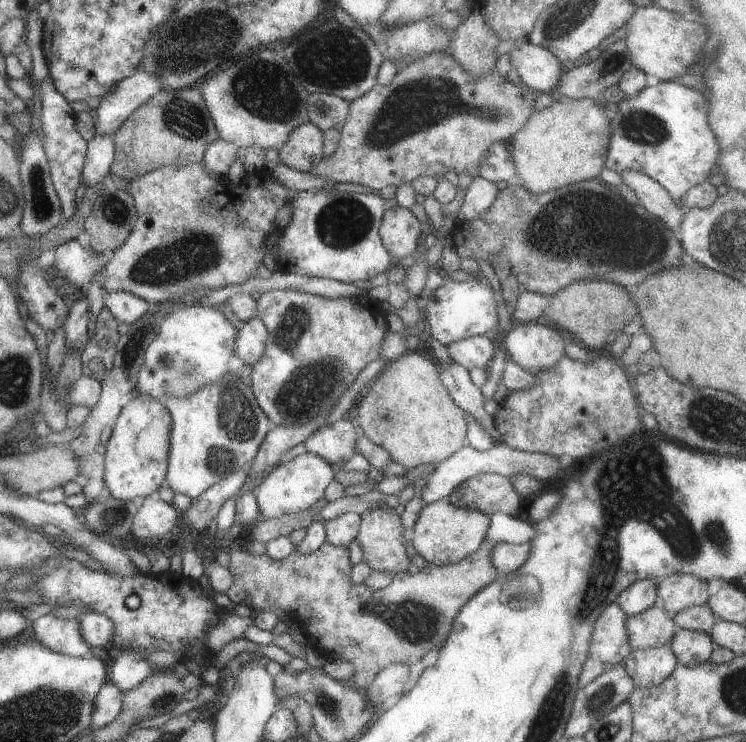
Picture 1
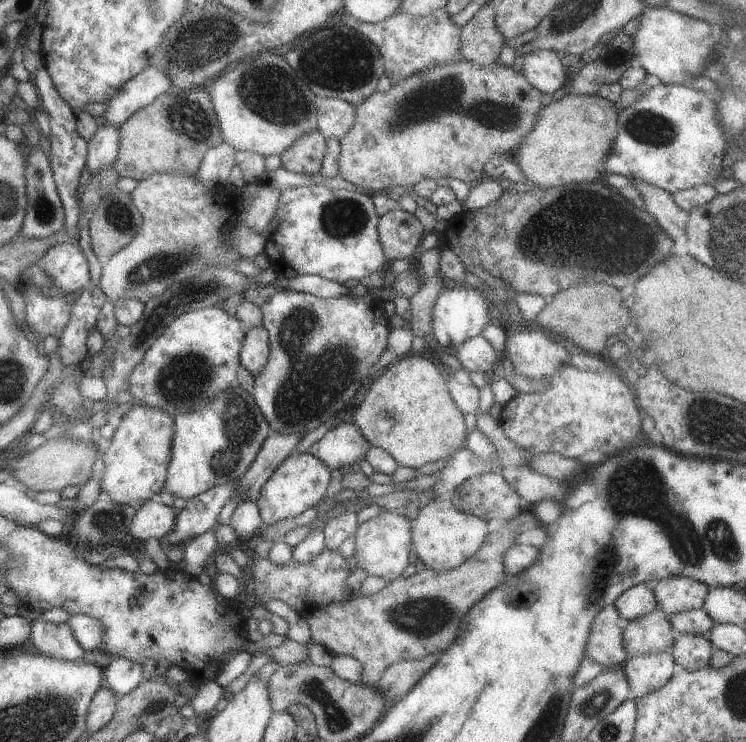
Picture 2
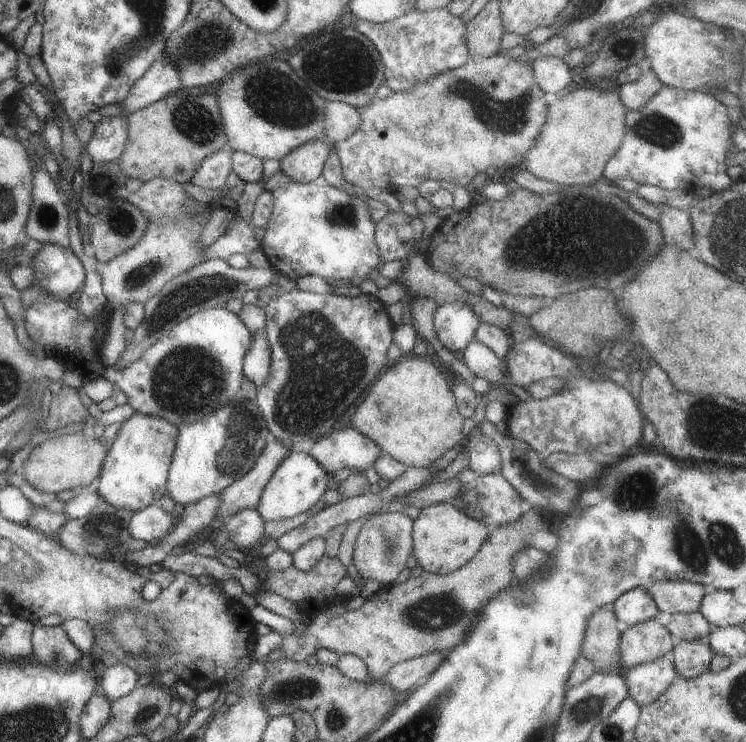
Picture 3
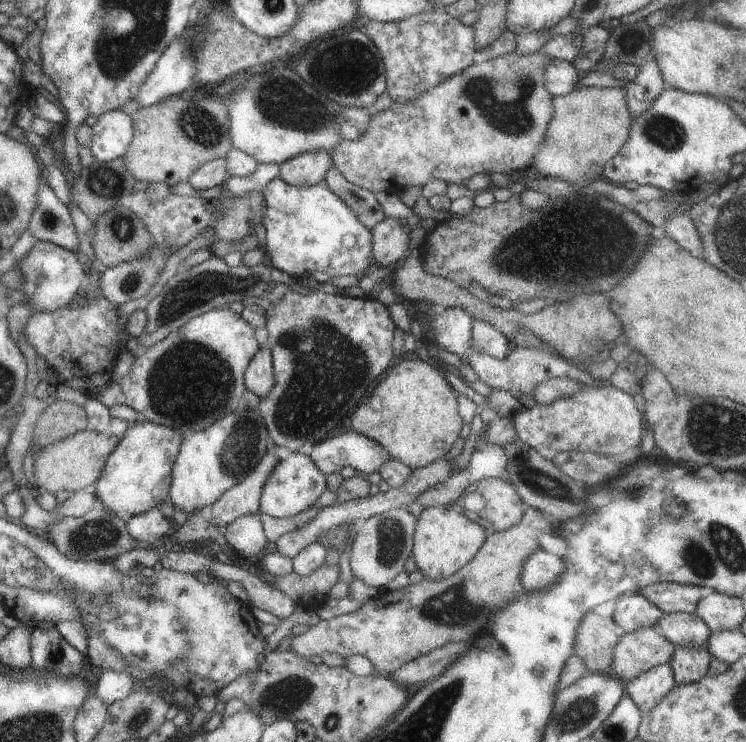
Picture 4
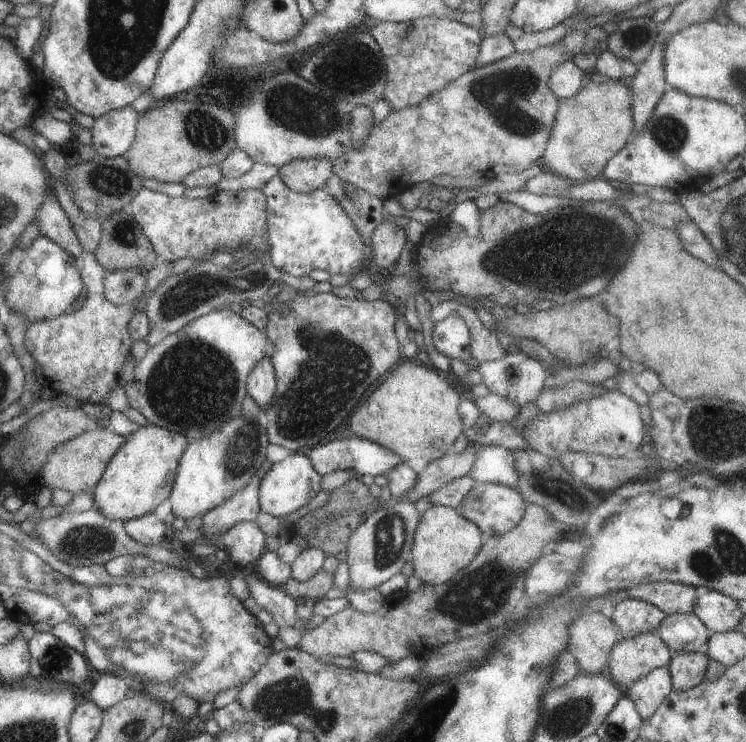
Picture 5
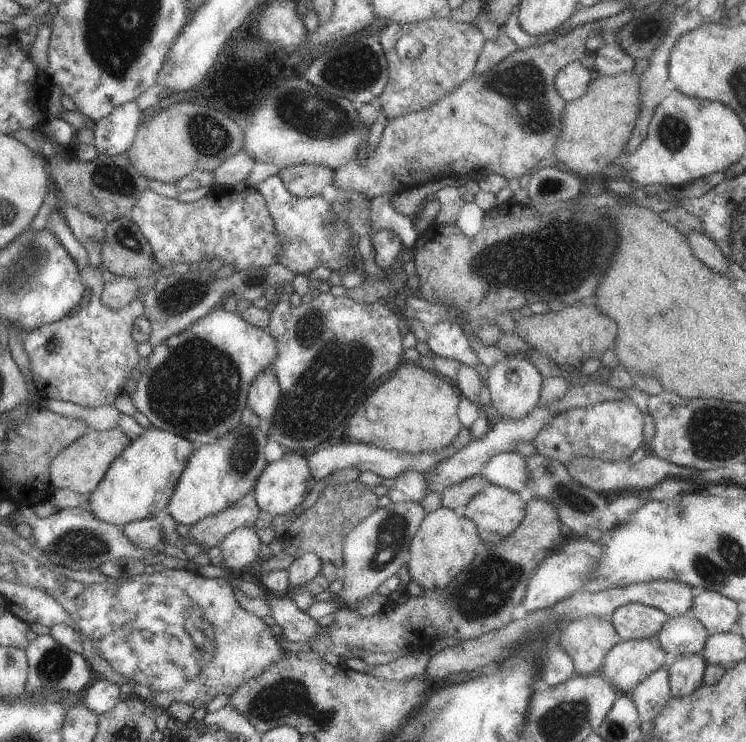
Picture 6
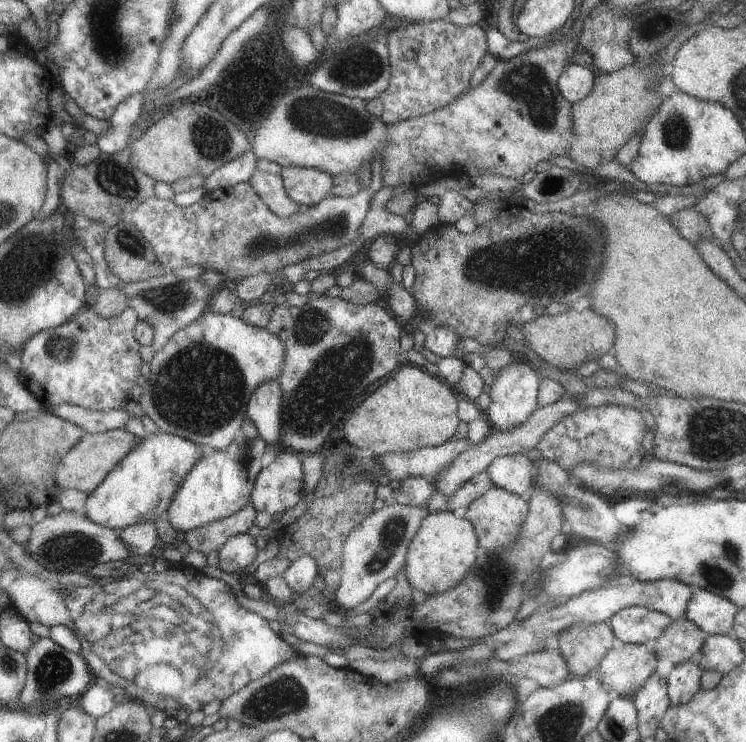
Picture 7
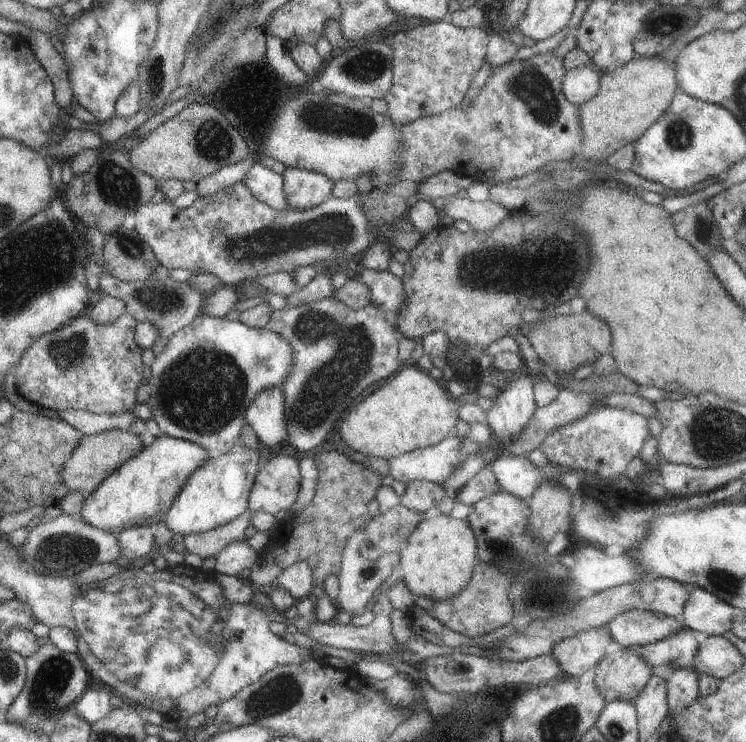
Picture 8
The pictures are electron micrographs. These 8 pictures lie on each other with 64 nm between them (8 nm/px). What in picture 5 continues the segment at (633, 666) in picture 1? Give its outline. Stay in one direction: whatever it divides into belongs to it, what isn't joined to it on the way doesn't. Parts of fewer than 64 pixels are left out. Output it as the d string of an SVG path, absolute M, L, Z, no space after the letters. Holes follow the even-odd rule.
M666 665L655 668L624 691L633 700L644 721L656 712L668 693L673 691L669 667Z

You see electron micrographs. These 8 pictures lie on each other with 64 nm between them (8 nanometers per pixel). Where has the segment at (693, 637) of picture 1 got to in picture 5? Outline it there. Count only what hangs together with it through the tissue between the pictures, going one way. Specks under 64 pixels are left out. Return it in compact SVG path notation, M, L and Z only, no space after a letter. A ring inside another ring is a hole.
M678 653L671 659L669 671L674 691L683 691L694 688L705 680L705 672L710 658L704 653Z

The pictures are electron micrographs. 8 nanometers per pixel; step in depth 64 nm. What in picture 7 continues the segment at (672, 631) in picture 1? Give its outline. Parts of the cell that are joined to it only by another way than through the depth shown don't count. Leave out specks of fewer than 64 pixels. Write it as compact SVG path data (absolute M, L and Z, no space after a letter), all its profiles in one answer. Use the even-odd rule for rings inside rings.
M628 643L620 649L610 649L598 663L599 681L618 697L632 698L636 691L652 676L657 667L657 658L651 644L635 645Z

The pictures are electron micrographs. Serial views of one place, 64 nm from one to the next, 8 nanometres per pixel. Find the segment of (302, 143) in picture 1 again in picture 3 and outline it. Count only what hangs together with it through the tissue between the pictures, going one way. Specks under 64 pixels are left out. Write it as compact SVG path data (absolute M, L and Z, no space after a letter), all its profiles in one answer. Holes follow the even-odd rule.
M310 141L281 158L281 171L296 183L311 183L324 170L331 148L324 141Z

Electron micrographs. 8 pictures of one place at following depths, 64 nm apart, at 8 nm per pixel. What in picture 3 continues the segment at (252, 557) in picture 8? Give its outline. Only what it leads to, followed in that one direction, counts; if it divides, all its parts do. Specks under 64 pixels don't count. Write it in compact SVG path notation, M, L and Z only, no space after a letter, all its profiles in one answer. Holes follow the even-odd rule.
M244 509L228 518L222 527L229 534L229 545L249 552L265 542L264 523L256 509Z

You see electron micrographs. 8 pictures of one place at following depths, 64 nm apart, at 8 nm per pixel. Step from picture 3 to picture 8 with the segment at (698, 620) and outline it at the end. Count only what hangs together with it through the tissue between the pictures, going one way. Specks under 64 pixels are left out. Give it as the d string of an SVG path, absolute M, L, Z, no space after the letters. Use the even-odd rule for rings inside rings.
M683 628L665 639L656 641L651 645L646 645L641 648L634 648L636 652L640 652L641 656L645 658L646 664L651 666L653 675L663 678L665 681L669 679L671 674L674 674L681 668L693 668L692 659L698 650L699 644L702 644L706 640L706 635L700 631L694 629Z

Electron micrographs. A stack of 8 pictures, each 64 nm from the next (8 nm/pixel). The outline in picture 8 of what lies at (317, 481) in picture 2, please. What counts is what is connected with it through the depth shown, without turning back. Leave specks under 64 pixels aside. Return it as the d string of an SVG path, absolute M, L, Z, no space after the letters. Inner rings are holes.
M280 454L280 456L275 456L269 460L265 466L259 468L249 494L248 509L254 514L267 512L273 515L280 510L291 510L300 488L298 458L299 455L282 456Z

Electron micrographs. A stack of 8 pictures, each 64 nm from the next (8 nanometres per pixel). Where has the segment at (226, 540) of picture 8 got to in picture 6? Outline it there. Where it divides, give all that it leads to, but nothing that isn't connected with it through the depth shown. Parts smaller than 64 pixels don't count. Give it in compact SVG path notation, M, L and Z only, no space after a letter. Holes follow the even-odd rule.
M251 489L239 501L232 503L232 506L192 525L188 541L199 544L204 552L208 552L210 548L218 547L224 537L233 530L240 527L255 527L255 520L259 514L260 510Z

